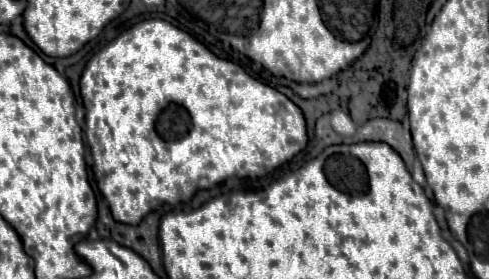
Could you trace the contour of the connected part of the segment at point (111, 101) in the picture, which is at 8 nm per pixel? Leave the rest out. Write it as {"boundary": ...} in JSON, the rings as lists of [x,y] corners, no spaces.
{"boundary":[[[151,18],[151,20],[139,22],[137,26],[129,28],[119,38],[109,42],[99,54],[95,54],[89,60],[87,68],[83,70],[81,96],[83,96],[85,110],[87,110],[87,114],[85,114],[85,124],[87,124],[85,138],[89,142],[89,146],[91,146],[91,154],[93,154],[93,162],[95,162],[93,170],[95,170],[95,176],[97,176],[99,190],[107,198],[113,218],[117,222],[125,222],[125,224],[139,224],[141,218],[145,216],[145,212],[149,210],[149,206],[147,206],[149,200],[159,200],[159,202],[167,202],[167,204],[189,202],[191,196],[197,190],[213,188],[215,184],[223,182],[229,176],[261,178],[261,176],[273,172],[275,168],[279,168],[281,164],[289,162],[309,142],[309,138],[307,138],[307,122],[305,122],[305,116],[303,116],[303,112],[301,112],[301,108],[297,104],[293,104],[285,94],[277,92],[275,88],[259,82],[253,76],[249,76],[239,64],[215,56],[207,46],[203,46],[191,34],[187,34],[185,30],[181,30],[181,28],[169,24],[167,20],[161,20],[161,18]]]}

